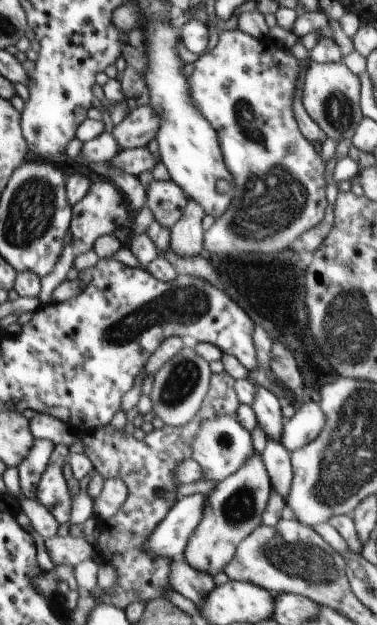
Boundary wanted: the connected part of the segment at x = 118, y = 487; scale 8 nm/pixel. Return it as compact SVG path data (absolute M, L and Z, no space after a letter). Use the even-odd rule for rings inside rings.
M110 477L105 479L101 493L93 499L94 516L100 520L108 520L118 512L124 504L129 489L123 480Z

